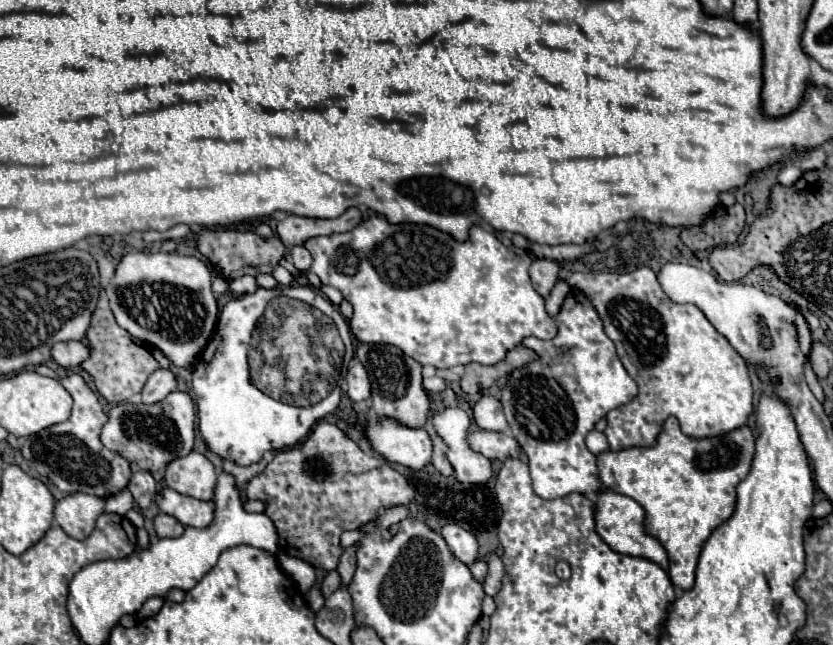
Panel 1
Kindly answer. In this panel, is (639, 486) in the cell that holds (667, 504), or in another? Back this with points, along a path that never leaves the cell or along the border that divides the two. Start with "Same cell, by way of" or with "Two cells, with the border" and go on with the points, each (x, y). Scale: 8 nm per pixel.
Same cell, by way of (640, 495)

